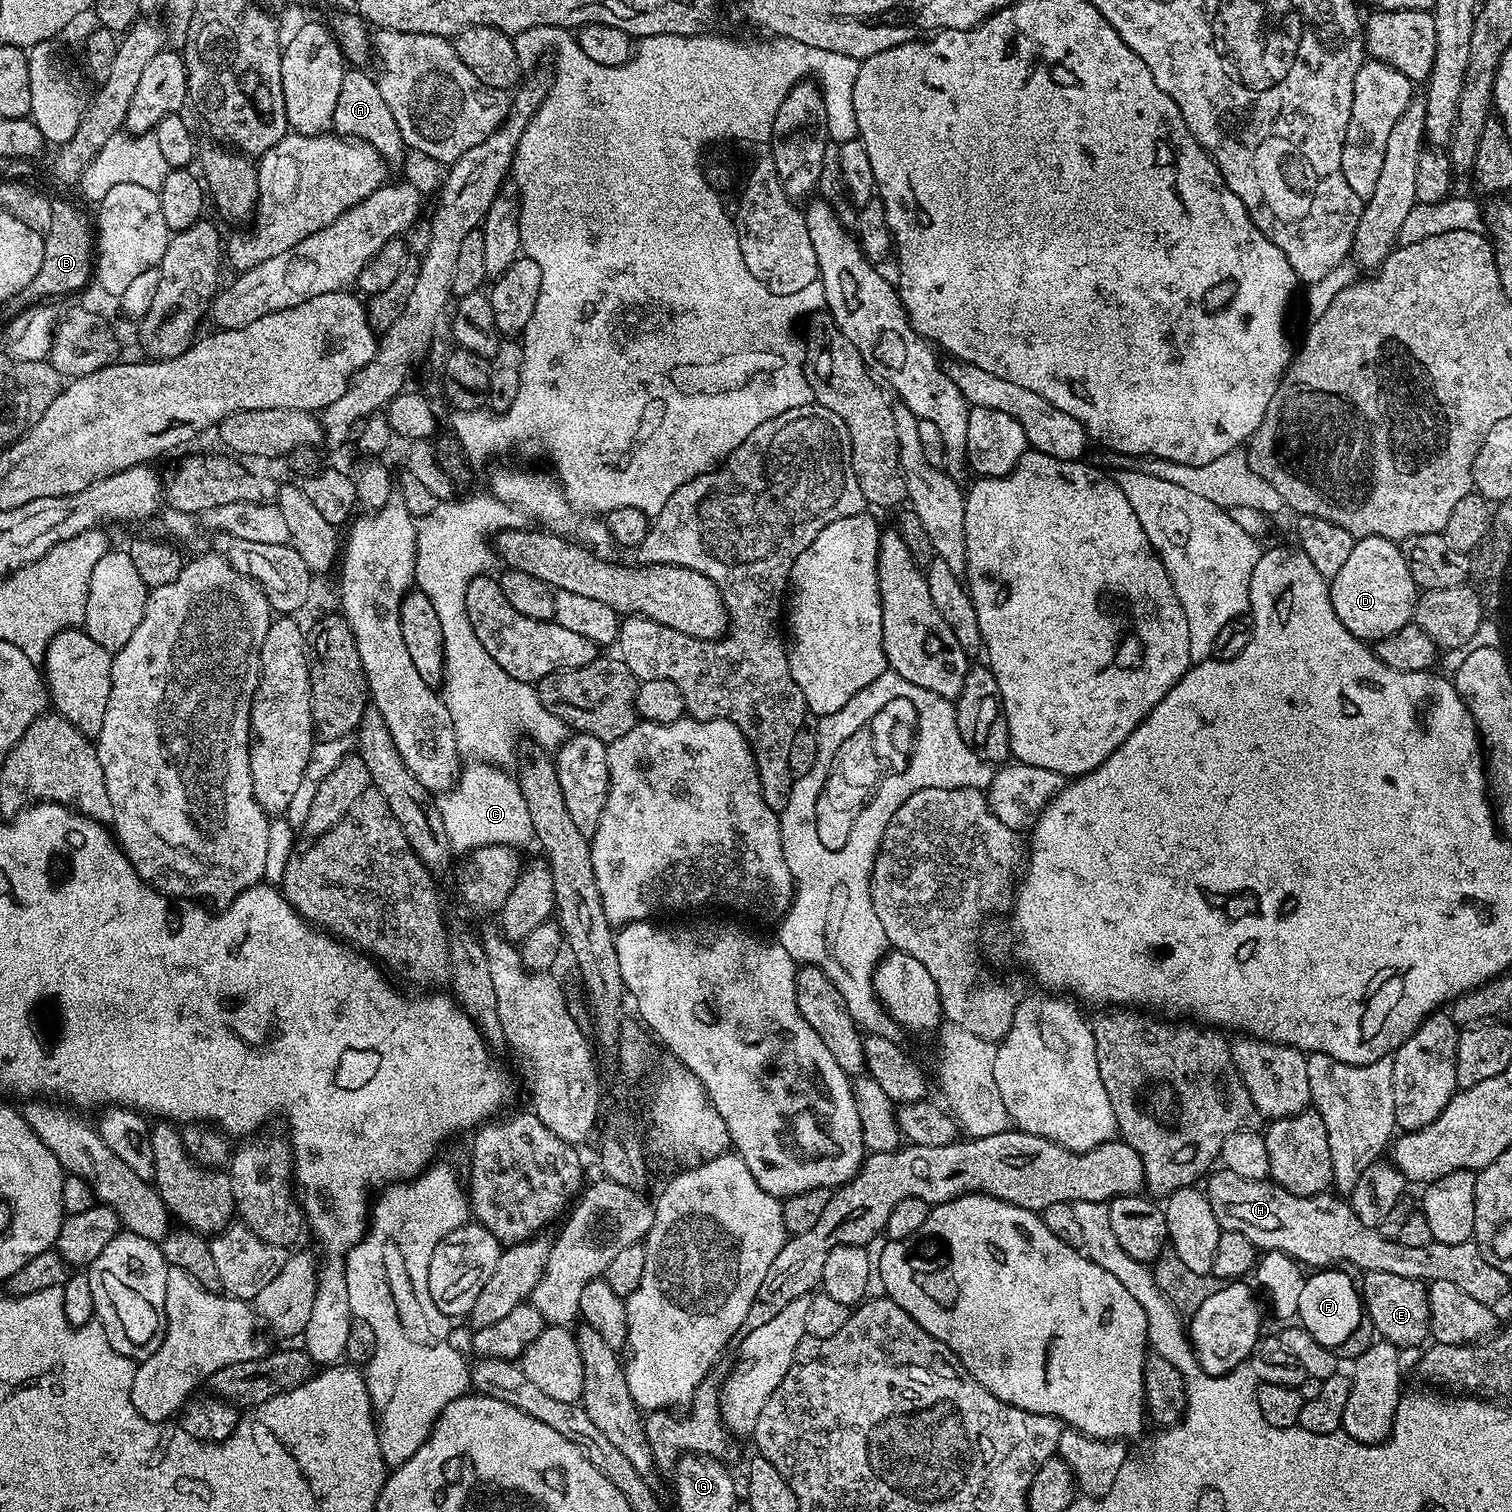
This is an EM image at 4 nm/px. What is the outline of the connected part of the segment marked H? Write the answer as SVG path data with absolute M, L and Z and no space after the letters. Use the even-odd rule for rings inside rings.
M1213 1171L1207 1177L1206 1195L1220 1219L1221 1229L1246 1234L1258 1250L1284 1252L1301 1265L1309 1264L1312 1270L1353 1264L1365 1273L1385 1271L1414 1281L1454 1282L1458 1290L1466 1290L1470 1298L1478 1298L1478 1302L1489 1306L1496 1306L1508 1292L1510 1277L1490 1266L1472 1240L1457 1244L1433 1242L1426 1246L1402 1246L1400 1240L1388 1240L1379 1228L1361 1222L1347 1199L1332 1194L1299 1196L1290 1194L1290 1190L1272 1183L1271 1179L1238 1178L1233 1172L1219 1171Z

